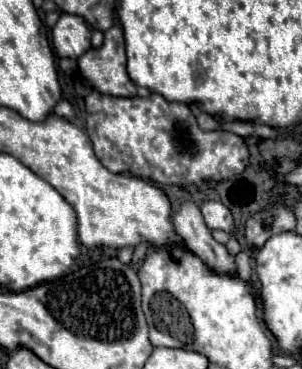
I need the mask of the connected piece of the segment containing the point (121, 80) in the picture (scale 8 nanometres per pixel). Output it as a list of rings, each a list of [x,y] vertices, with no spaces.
[[[117,25],[105,33],[101,49],[89,49],[77,59],[79,71],[95,91],[111,97],[147,97],[149,89],[137,87],[129,79],[125,65],[125,39]]]

